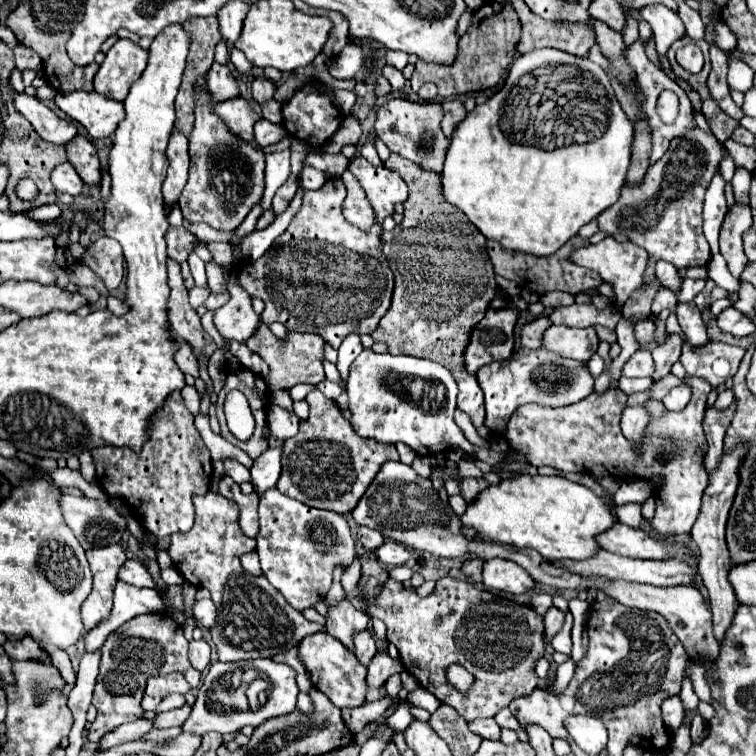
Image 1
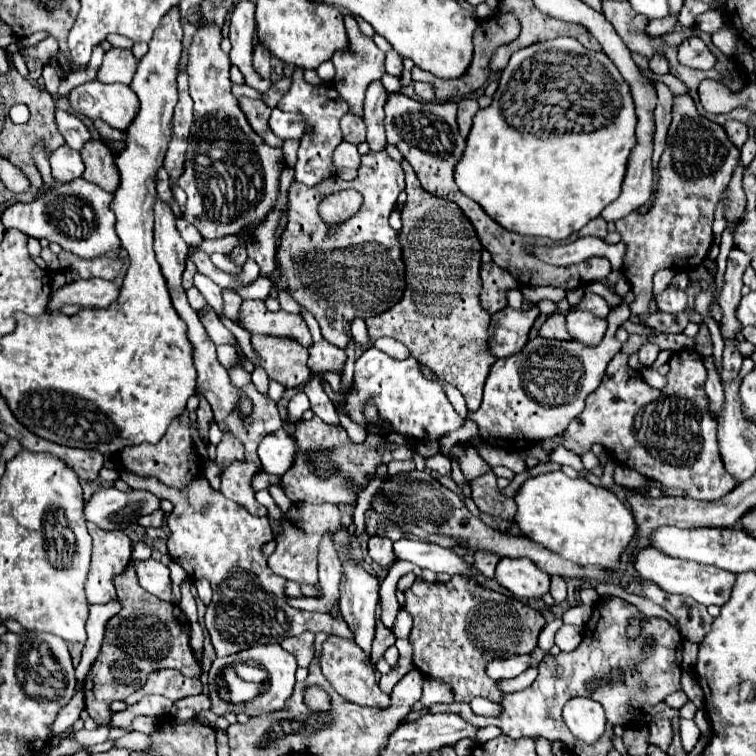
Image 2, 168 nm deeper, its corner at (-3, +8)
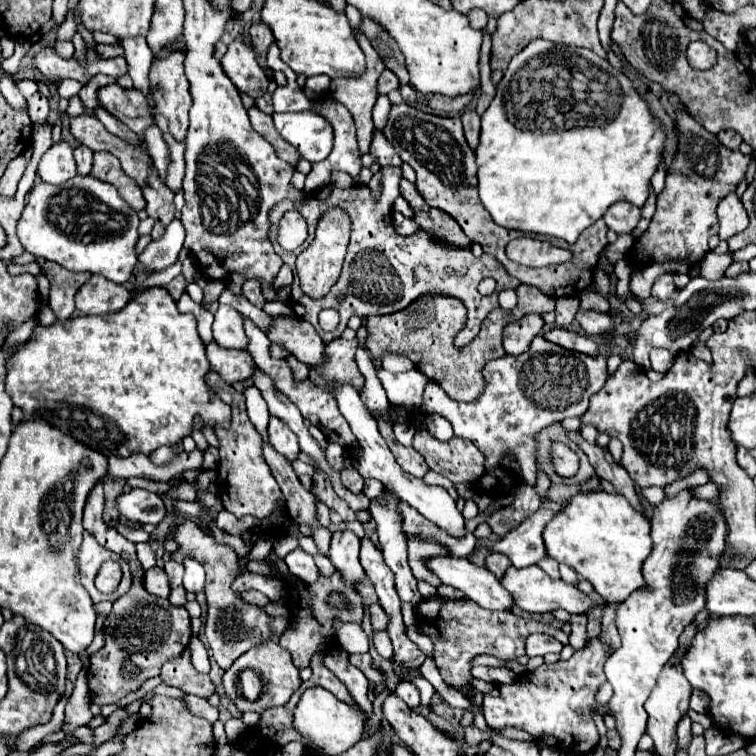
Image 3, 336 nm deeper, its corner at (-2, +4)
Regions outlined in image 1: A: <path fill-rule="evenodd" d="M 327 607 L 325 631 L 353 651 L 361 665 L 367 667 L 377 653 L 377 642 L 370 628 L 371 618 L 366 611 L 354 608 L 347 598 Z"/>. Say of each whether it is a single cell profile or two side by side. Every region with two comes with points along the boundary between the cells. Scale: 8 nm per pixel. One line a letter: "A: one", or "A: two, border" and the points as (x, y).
A: two, border (369, 628), (358, 630), (352, 635), (353, 650)

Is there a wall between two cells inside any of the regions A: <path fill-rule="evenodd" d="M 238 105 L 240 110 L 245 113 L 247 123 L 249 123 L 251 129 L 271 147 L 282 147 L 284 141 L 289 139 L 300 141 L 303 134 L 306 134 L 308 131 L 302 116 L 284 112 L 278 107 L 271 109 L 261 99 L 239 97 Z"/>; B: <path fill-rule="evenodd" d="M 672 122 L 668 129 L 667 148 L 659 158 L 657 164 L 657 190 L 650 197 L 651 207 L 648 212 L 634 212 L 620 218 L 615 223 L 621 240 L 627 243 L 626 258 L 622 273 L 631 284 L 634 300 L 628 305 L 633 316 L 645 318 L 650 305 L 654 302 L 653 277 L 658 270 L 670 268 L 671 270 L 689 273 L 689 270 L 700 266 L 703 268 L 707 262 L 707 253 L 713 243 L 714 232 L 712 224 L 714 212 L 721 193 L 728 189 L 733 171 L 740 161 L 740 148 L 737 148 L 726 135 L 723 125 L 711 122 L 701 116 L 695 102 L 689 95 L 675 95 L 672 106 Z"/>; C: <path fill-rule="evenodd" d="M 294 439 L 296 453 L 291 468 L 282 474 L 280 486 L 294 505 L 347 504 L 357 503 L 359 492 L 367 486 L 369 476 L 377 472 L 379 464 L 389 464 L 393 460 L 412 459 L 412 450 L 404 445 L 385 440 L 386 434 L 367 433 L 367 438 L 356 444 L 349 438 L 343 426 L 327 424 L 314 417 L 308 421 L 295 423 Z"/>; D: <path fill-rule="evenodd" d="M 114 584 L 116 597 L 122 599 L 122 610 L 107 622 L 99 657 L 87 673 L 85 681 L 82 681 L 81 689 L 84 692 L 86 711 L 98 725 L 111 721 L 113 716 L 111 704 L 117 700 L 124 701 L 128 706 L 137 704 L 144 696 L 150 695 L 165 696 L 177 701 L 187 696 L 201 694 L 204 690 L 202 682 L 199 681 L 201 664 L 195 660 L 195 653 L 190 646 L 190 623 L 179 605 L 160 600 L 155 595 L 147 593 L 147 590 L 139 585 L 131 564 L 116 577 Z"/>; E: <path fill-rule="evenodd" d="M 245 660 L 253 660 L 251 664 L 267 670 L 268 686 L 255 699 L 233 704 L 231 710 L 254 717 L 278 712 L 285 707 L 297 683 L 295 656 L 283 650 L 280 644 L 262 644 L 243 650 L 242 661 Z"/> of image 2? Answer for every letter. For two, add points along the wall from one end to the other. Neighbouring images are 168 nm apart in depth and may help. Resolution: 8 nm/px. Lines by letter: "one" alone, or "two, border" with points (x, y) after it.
A: two, border (272, 109), (267, 119), (268, 128), (283, 141)
B: one
C: one
D: two, border (198, 679), (187, 677), (179, 669), (166, 667), (156, 669), (124, 701)
E: one

